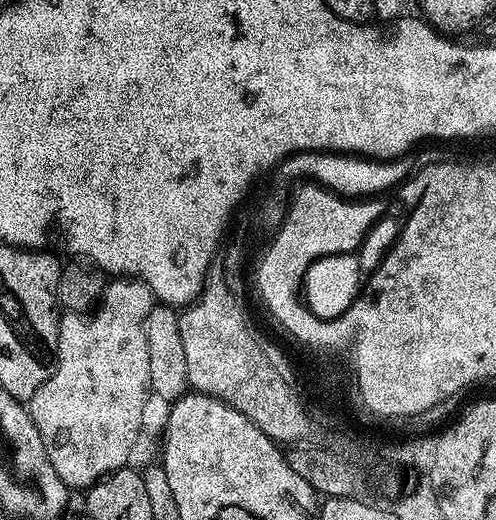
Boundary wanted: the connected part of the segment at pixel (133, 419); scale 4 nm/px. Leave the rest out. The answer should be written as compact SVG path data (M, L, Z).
M112 280L108 283L98 309L91 315L92 319L80 312L61 313L56 370L26 402L28 414L38 428L38 436L42 436L46 456L50 456L50 464L54 464L54 472L58 472L60 479L70 488L94 486L100 479L129 465L128 457L140 438L144 409L150 399L146 320L154 305L152 289L135 280Z

